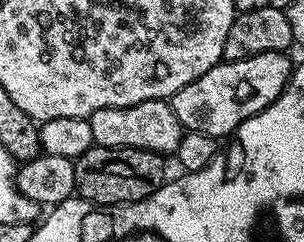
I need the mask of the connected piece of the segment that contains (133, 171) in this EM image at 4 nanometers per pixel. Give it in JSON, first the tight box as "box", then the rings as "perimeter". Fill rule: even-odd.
{"box":[75,145,168,205],"perimeter":[[[95,145],[85,155],[76,157],[75,191],[85,201],[100,205],[132,205],[153,195],[168,180],[164,158],[144,149],[106,149]]]}

